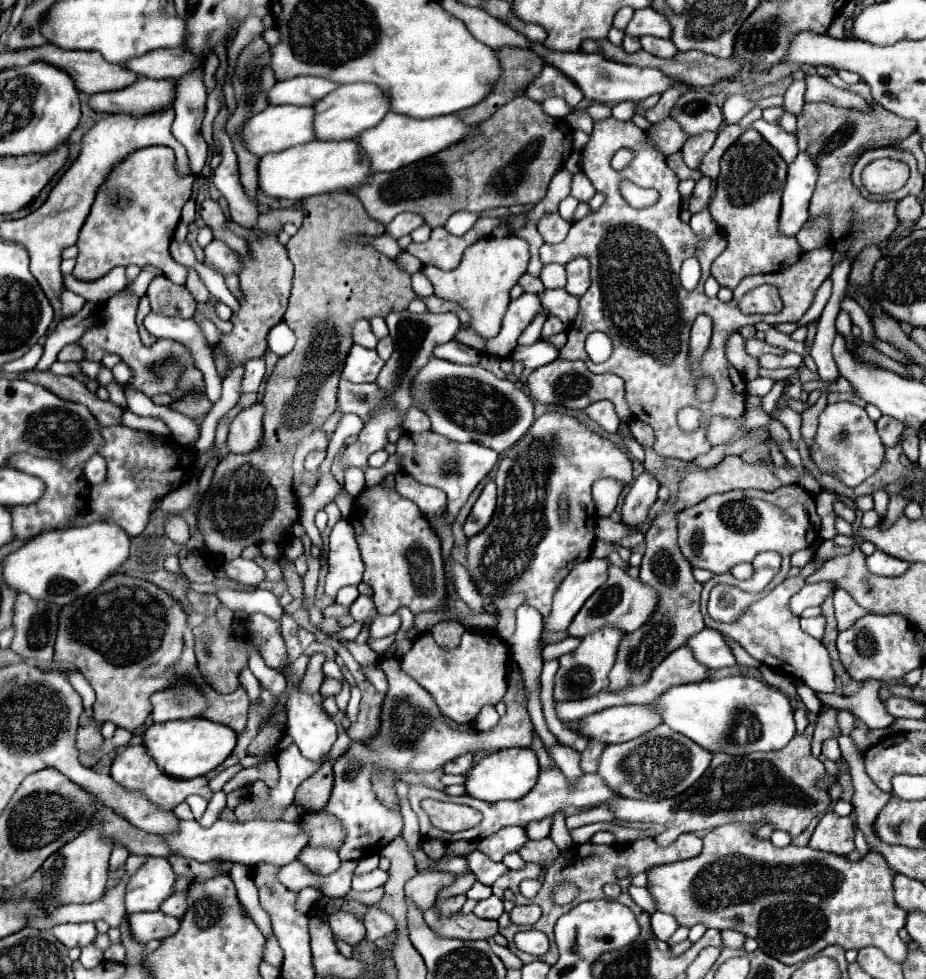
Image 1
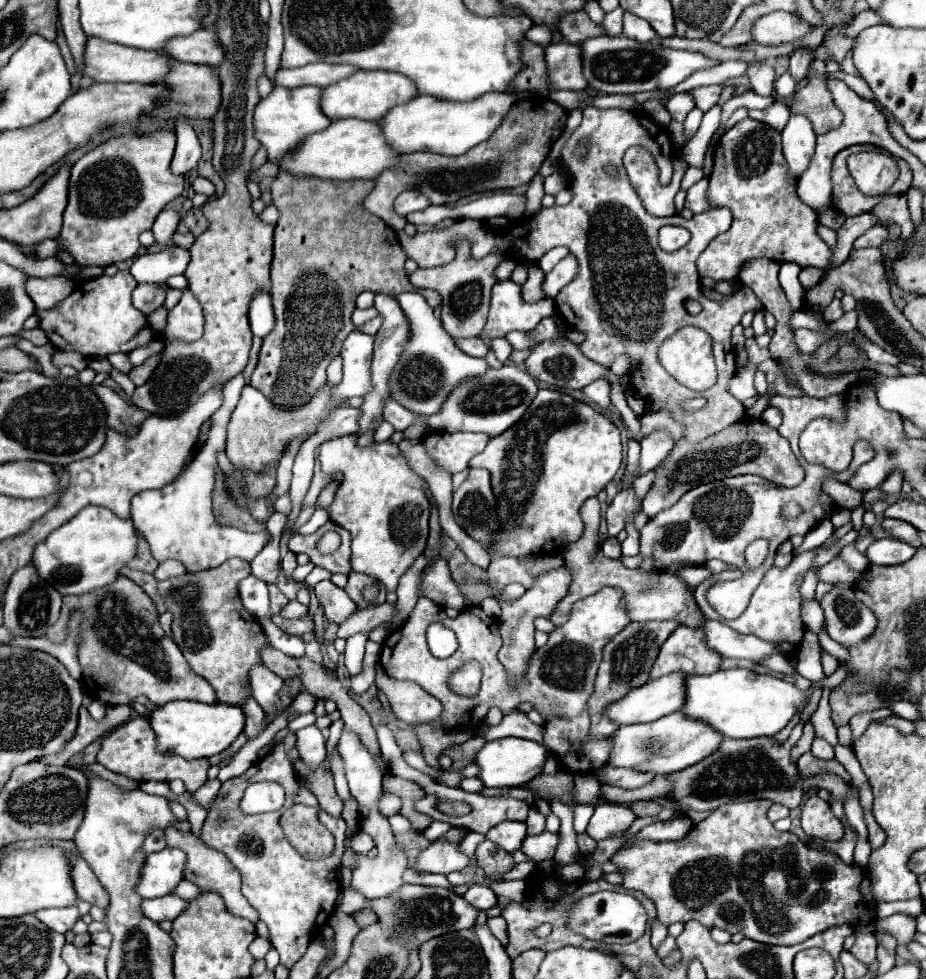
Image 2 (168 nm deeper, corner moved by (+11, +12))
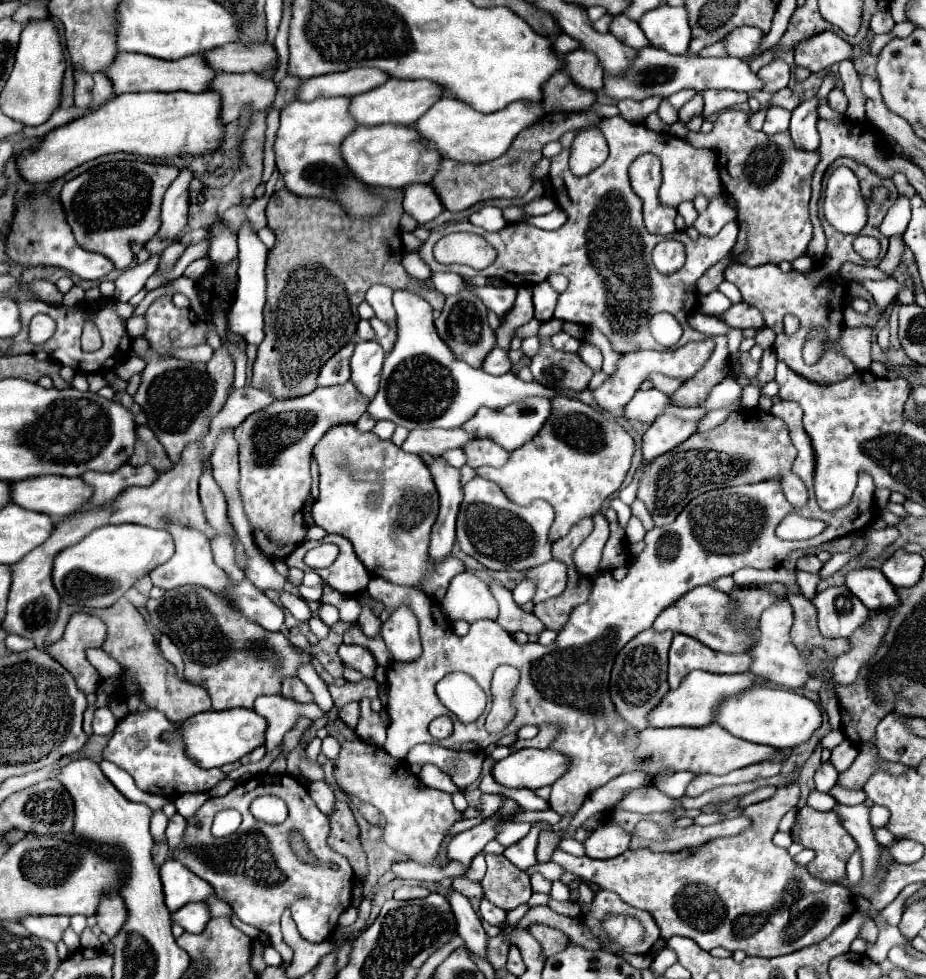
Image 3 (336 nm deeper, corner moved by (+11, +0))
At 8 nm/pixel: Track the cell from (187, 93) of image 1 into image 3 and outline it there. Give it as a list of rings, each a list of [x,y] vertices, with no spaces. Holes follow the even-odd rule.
[[[180,169],[180,175],[176,183],[166,191],[164,203],[162,203],[162,225],[158,231],[158,237],[162,241],[176,241],[182,229],[188,221],[188,183],[192,179],[192,173],[188,169]]]

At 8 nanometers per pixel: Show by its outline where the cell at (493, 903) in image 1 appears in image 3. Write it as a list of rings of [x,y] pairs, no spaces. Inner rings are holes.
[[[482,899],[480,903],[480,913],[482,913],[482,919],[488,921],[490,925],[502,925],[504,919],[506,919],[506,911],[496,907],[494,903],[490,903],[488,899]]]

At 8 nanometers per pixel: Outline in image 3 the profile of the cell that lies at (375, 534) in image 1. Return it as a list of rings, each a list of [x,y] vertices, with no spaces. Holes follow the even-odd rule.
[[[344,423],[332,427],[332,431],[326,431],[324,437],[316,443],[312,455],[320,469],[320,497],[312,509],[316,525],[328,533],[346,537],[372,575],[390,579],[398,585],[420,585],[426,595],[440,601],[450,581],[464,571],[464,563],[453,555],[447,556],[441,563],[434,563],[428,555],[430,531],[436,521],[440,501],[432,475],[422,457],[402,451],[392,441],[378,439],[372,431],[362,433],[356,429],[356,425]]]

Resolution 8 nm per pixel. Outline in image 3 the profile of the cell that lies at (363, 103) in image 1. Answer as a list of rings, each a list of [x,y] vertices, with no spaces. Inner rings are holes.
[[[388,79],[384,85],[352,97],[350,113],[360,125],[382,125],[382,123],[402,123],[414,125],[440,97],[444,97],[444,89],[432,81],[404,81],[404,79]]]

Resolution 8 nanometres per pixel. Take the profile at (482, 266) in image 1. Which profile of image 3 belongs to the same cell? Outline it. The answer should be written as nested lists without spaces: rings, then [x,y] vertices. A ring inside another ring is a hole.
[[[462,291],[458,295],[446,297],[446,305],[442,309],[442,315],[436,319],[436,331],[440,335],[440,339],[452,349],[452,353],[466,361],[468,365],[480,369],[480,363],[484,363],[484,355],[488,355],[488,351],[492,347],[496,347],[496,335],[488,325],[486,319],[486,307],[484,303],[470,291]]]

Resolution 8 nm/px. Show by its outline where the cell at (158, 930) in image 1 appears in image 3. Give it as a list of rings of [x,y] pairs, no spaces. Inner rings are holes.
[[[204,901],[200,903],[188,903],[182,909],[178,909],[176,913],[172,913],[172,921],[180,923],[184,927],[184,931],[188,933],[200,933],[204,931],[206,923],[210,921],[210,911],[208,905]]]

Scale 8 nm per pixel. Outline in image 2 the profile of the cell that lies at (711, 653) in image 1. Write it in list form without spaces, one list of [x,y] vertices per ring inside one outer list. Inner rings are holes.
[[[704,619],[700,625],[706,643],[712,651],[716,651],[722,657],[736,657],[736,659],[750,659],[758,663],[760,659],[768,657],[770,653],[778,653],[778,645],[760,641],[754,635],[740,635],[732,631],[728,625],[720,621],[708,621]]]

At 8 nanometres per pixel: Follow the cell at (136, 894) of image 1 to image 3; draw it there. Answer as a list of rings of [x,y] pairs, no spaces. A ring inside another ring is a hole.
[[[172,859],[160,867],[160,879],[164,885],[166,907],[170,911],[178,911],[186,903],[204,901],[214,895],[214,889],[204,879],[196,877],[192,871],[184,869],[184,865]]]

